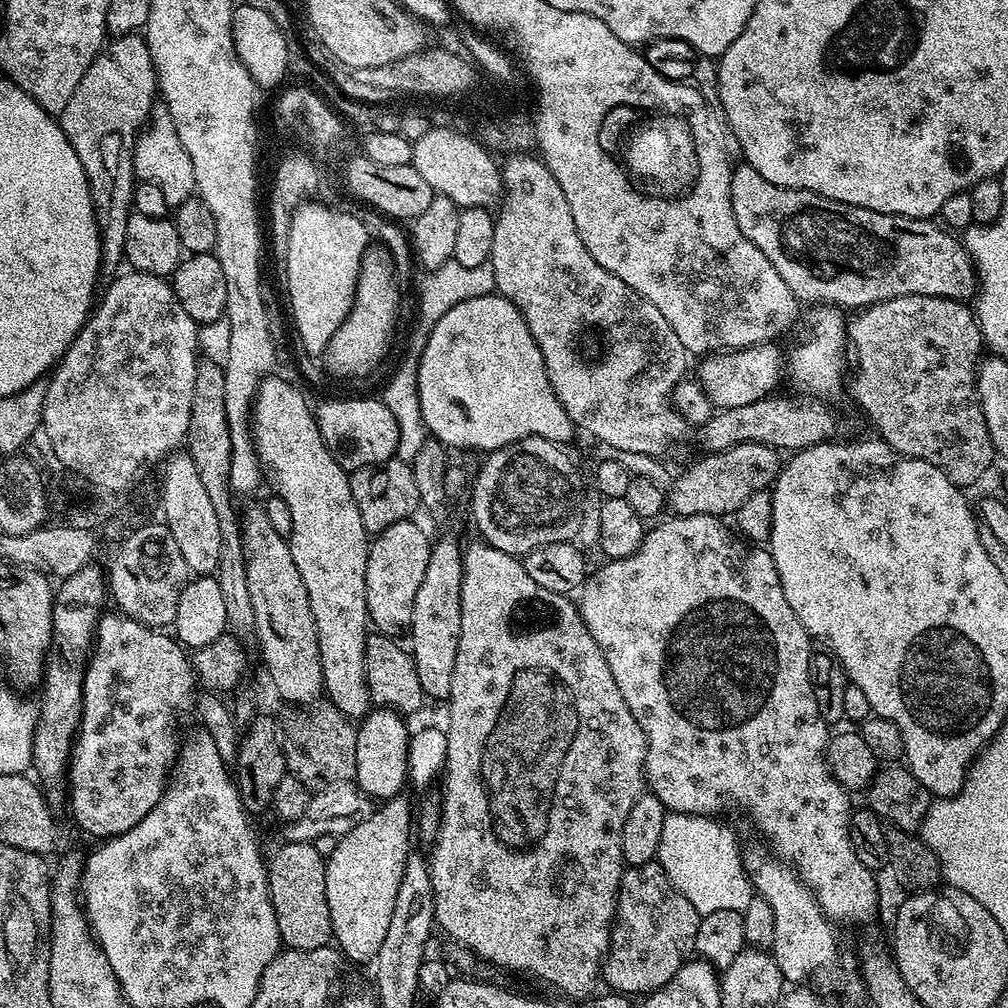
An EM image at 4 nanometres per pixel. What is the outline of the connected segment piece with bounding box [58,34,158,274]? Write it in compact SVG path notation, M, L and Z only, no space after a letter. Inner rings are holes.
M120 34L113 42L105 43L104 49L94 58L92 65L86 70L82 82L78 82L78 90L74 90L74 98L66 102L66 110L58 114L60 129L66 134L70 146L74 146L74 154L78 154L78 162L82 162L82 170L86 170L86 182L90 186L90 198L96 207L96 221L100 231L100 271L115 273L121 263L125 263L124 247L126 246L126 226L132 217L132 195L137 186L134 170L134 150L136 140L149 123L152 109L158 104L158 83L156 67L150 58L148 43L140 34Z

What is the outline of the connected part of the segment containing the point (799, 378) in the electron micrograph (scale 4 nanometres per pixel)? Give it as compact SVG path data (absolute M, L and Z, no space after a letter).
M831 304L812 306L808 310L804 320L805 336L786 352L786 380L805 397L832 398L828 396L838 395L846 384L846 316L839 307Z

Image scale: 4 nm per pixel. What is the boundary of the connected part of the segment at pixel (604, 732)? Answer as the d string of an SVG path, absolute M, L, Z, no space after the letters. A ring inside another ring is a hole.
M487 542L472 544L463 549L464 553L464 577L462 578L462 634L458 634L458 658L454 658L454 678L450 678L450 694L446 701L448 707L448 745L446 746L446 758L442 769L442 780L444 778L444 796L440 800L440 829L436 831L432 848L432 856L428 860L428 869L432 879L432 893L434 894L434 910L436 911L436 924L461 948L468 949L473 956L484 960L488 964L493 964L496 968L505 968L508 972L529 972L536 980L541 980L544 984L549 984L552 988L557 988L564 996L569 996L572 1000L583 1002L597 991L596 980L601 979L602 965L608 955L608 946L612 942L612 922L616 919L616 896L620 893L620 879L624 877L624 855L622 854L622 825L626 822L627 815L630 814L631 807L639 796L646 791L646 781L644 779L644 759L648 749L648 739L646 734L642 734L642 726L630 714L630 706L626 706L626 698L622 698L622 690L618 690L618 682L614 682L614 674L610 674L610 666L606 666L606 658L594 642L590 630L580 617L580 611L575 603L572 604L567 595L563 592L546 590L546 586L538 586L530 574L526 574L523 563L517 557L506 554Z

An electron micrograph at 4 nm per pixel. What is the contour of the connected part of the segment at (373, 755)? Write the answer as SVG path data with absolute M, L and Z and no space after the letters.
M373 707L359 721L356 730L356 775L354 781L365 795L383 802L399 795L408 780L408 746L410 732L404 725L405 717L390 708Z

